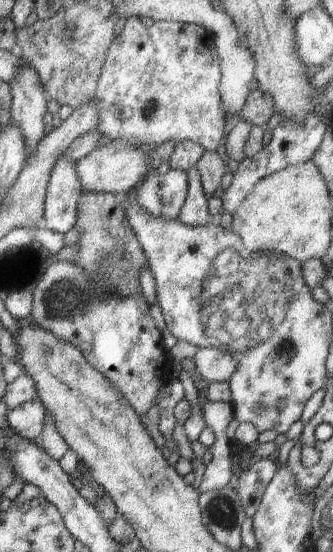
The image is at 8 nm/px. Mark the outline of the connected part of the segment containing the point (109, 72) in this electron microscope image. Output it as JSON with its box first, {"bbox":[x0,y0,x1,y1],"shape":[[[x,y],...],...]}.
{"bbox":[92,19,225,152],"shape":[[[140,19],[126,20],[123,31],[114,37],[105,53],[105,62],[92,98],[97,108],[97,128],[106,140],[123,140],[141,150],[156,149],[165,142],[193,140],[207,152],[215,152],[225,140],[225,114],[221,110],[221,65],[210,34],[193,23],[155,21],[146,27]]]}

